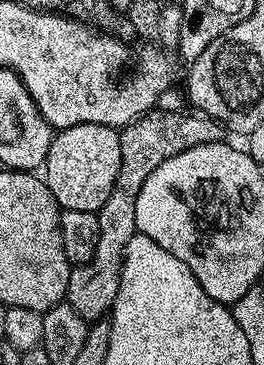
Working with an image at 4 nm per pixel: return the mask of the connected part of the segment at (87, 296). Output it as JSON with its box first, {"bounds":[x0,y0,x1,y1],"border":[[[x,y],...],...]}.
{"bounds":[65,108,227,323],"border":[[[154,108],[142,117],[132,121],[120,130],[121,162],[119,175],[115,179],[115,187],[111,187],[111,195],[107,195],[107,203],[95,214],[97,228],[97,250],[86,265],[70,268],[69,282],[65,292],[65,301],[83,319],[90,323],[102,320],[112,310],[123,264],[123,242],[136,230],[135,199],[139,199],[139,191],[143,191],[143,183],[147,183],[147,175],[159,167],[159,163],[167,163],[175,155],[187,151],[191,147],[199,147],[207,143],[225,141],[227,130],[213,117],[198,115],[196,112],[172,113],[169,109]]]}

